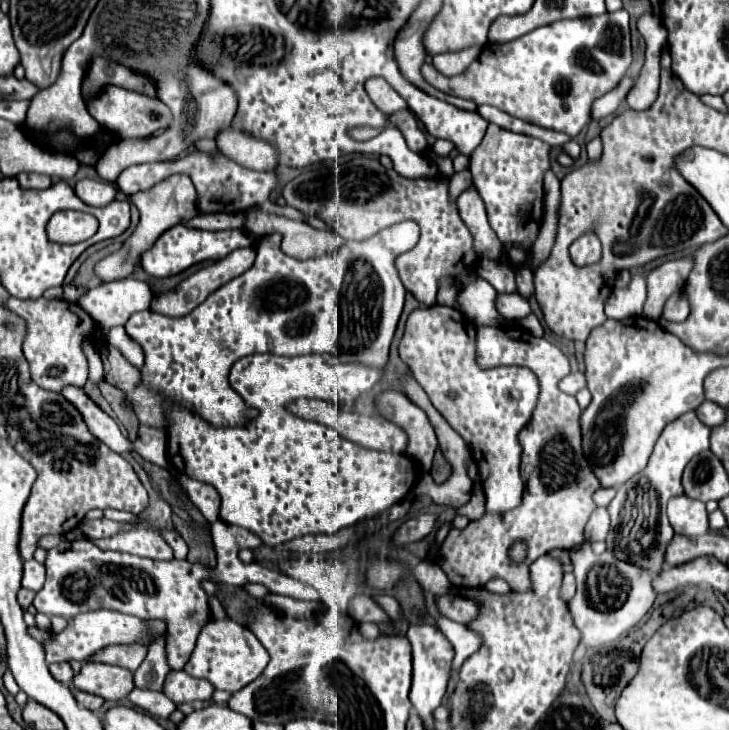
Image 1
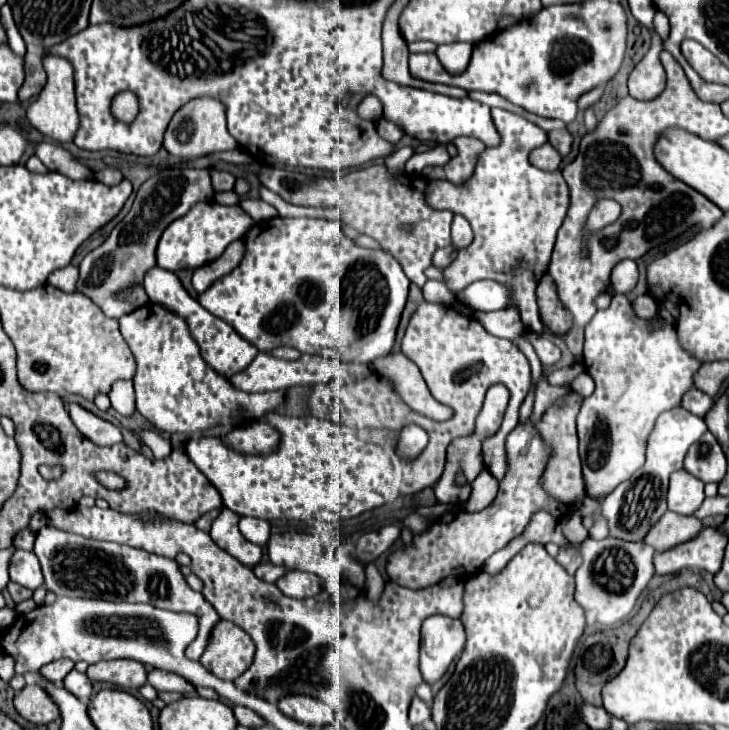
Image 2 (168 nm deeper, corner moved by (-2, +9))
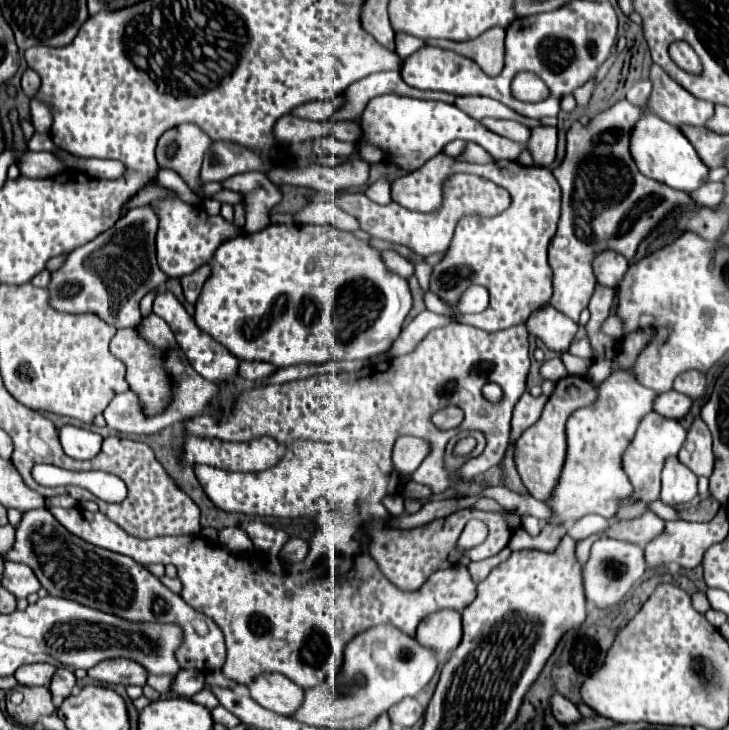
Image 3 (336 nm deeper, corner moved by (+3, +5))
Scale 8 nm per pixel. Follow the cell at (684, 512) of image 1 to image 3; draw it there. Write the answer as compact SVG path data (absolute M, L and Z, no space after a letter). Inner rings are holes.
M669 458L665 462L661 482L661 502L667 506L687 504L697 496L697 476L677 458Z

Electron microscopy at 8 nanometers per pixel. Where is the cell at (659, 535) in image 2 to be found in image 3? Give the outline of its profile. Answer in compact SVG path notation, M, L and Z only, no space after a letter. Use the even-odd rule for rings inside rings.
M647 512L631 522L611 522L605 534L623 542L645 546L647 542L657 538L663 530L665 530L665 522L655 512Z

